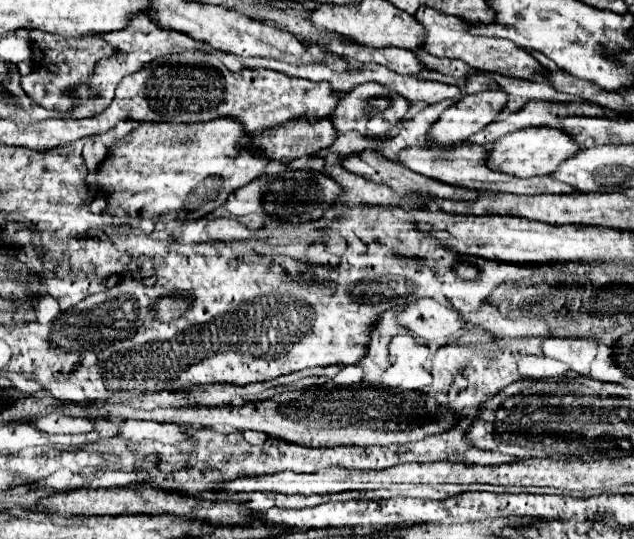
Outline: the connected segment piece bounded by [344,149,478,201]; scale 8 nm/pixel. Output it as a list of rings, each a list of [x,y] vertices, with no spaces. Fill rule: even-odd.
[[[366,149],[362,153],[348,155],[344,161],[344,167],[356,175],[362,175],[366,179],[372,179],[376,183],[386,183],[398,193],[406,191],[424,191],[434,197],[444,197],[444,199],[454,199],[454,201],[472,201],[476,199],[476,191],[468,191],[464,187],[454,187],[446,183],[438,183],[436,179],[418,175],[414,171],[408,171],[400,163],[392,163],[384,159],[380,153]]]

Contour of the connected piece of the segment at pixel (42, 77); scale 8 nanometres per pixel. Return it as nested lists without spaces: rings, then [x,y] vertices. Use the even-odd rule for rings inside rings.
[[[32,31],[30,41],[32,41],[34,71],[28,75],[28,79],[24,77],[20,79],[22,89],[36,103],[44,105],[46,109],[58,109],[58,111],[68,111],[72,107],[70,91],[92,75],[94,63],[114,53],[114,49],[98,35],[90,39],[62,39],[58,35],[46,35],[42,31]]]

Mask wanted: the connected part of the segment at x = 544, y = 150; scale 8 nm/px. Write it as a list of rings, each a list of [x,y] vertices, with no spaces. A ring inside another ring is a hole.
[[[526,127],[494,141],[488,165],[494,171],[504,171],[514,177],[544,177],[552,175],[560,163],[580,151],[578,141],[558,127]]]

